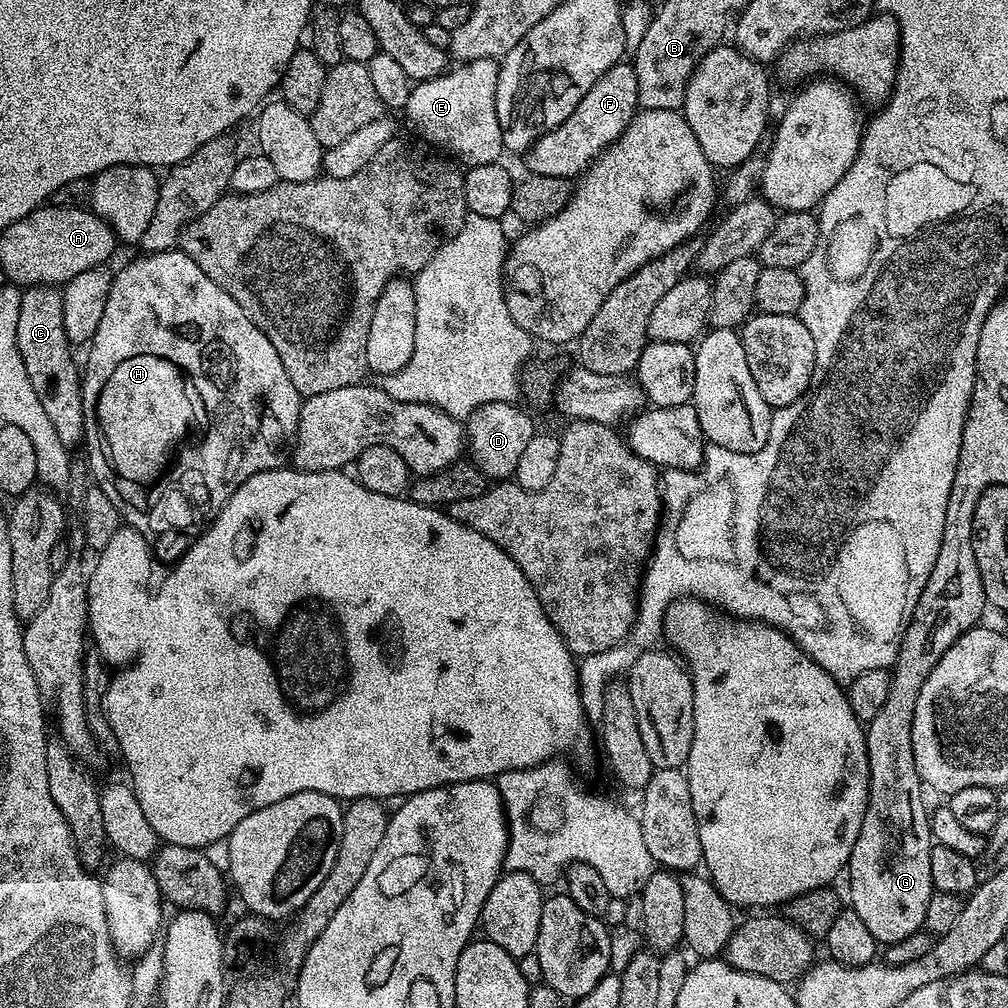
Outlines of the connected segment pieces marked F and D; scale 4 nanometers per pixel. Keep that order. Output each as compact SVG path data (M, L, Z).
M621 62L610 66L610 70L606 70L606 74L602 74L602 78L598 78L598 82L586 90L586 98L574 106L574 114L570 114L566 122L542 134L542 138L532 143L526 153L527 171L534 176L550 178L579 177L624 133L639 108L638 78L631 63Z
M490 402L467 417L466 448L470 453L471 463L478 470L482 470L482 474L486 474L489 481L504 482L515 477L520 456L526 451L530 438L537 435L538 428L532 425L531 418L516 407L520 406L515 403Z

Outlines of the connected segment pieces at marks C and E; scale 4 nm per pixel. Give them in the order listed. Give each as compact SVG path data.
M30 286L22 293L18 312L17 343L26 374L42 410L49 415L62 444L74 448L84 436L83 383L79 365L75 364L71 345L62 321L62 294L50 286Z
M478 58L449 67L440 76L413 83L406 115L421 136L419 139L429 140L424 141L429 145L437 144L432 146L441 153L449 152L444 153L449 157L457 156L452 158L468 168L497 163L505 155L496 109L499 73L497 61Z

